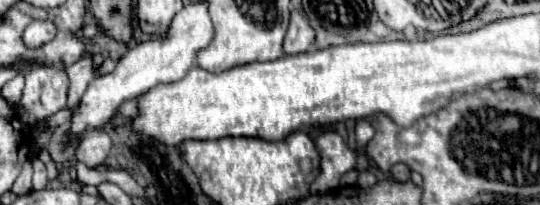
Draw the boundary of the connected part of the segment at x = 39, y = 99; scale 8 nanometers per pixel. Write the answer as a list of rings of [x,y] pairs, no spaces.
[[[32,67],[26,73],[24,95],[16,107],[18,117],[34,127],[36,123],[52,117],[66,107],[68,75],[62,67]]]

